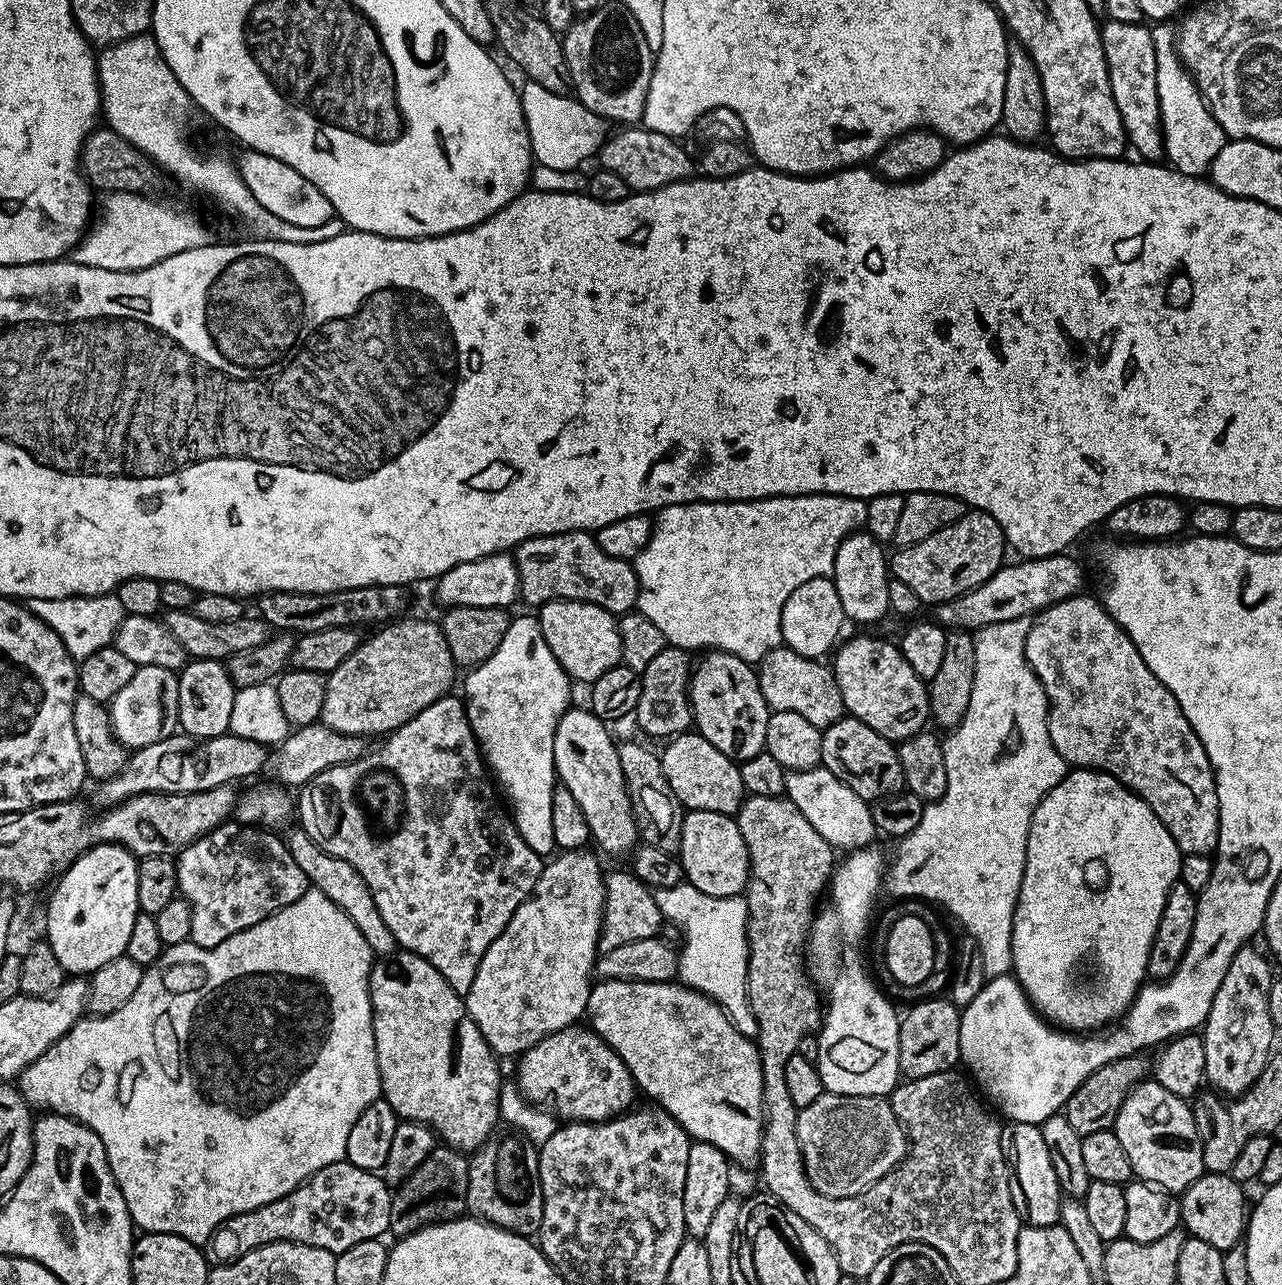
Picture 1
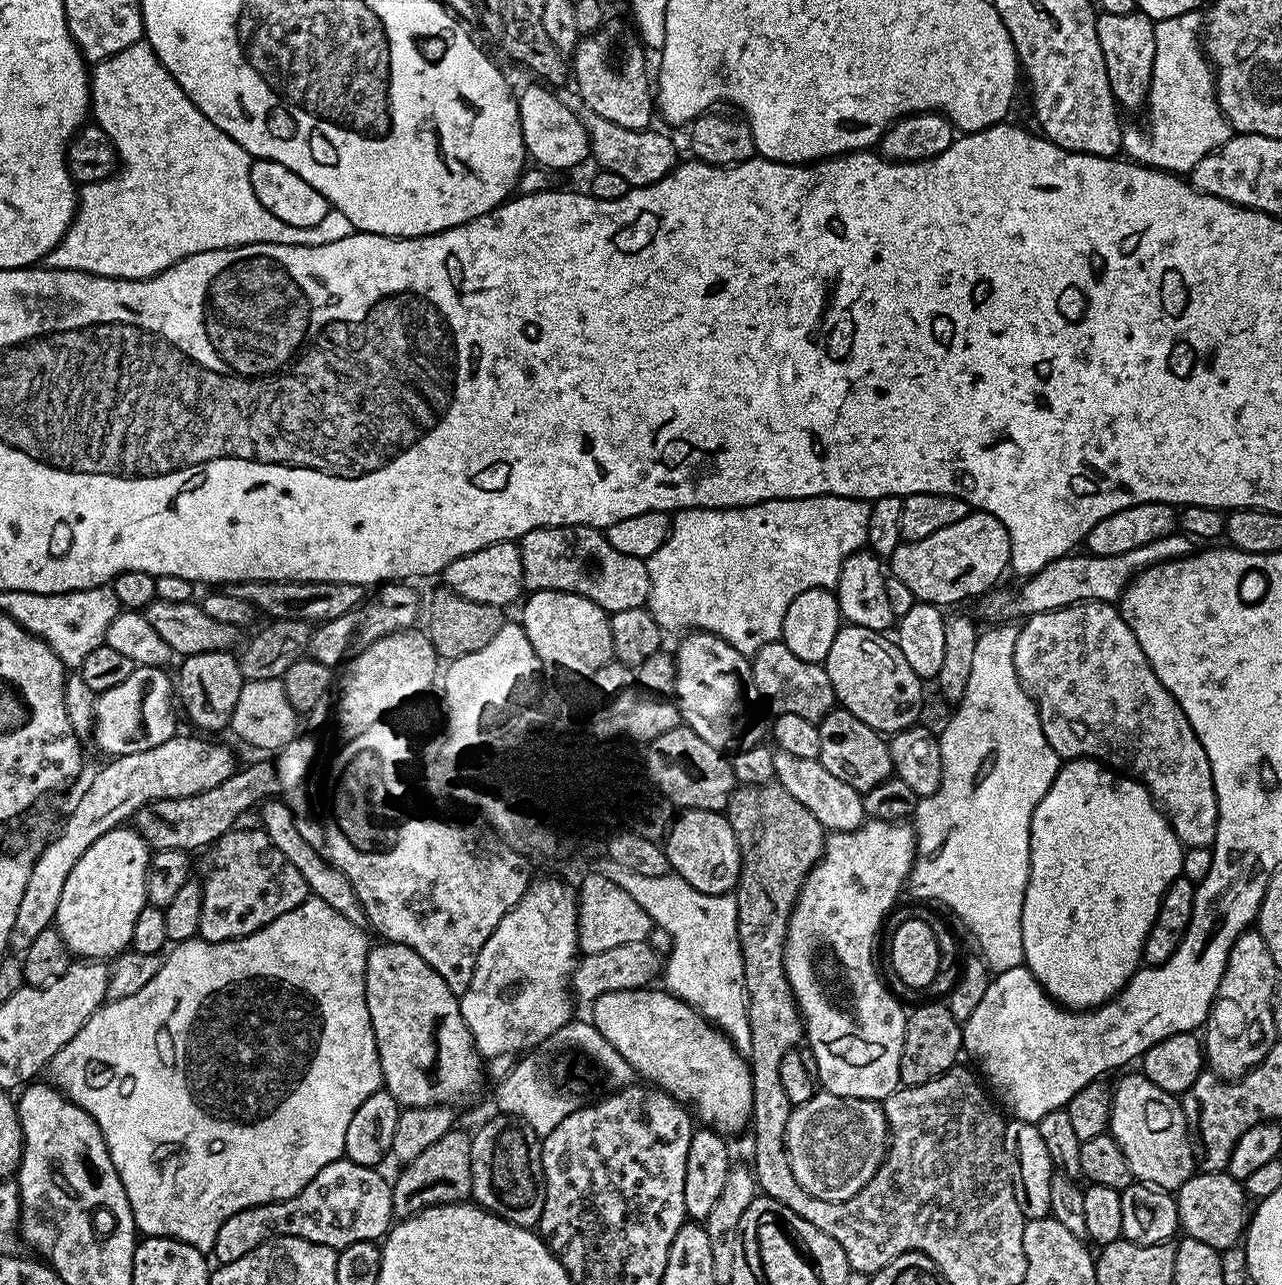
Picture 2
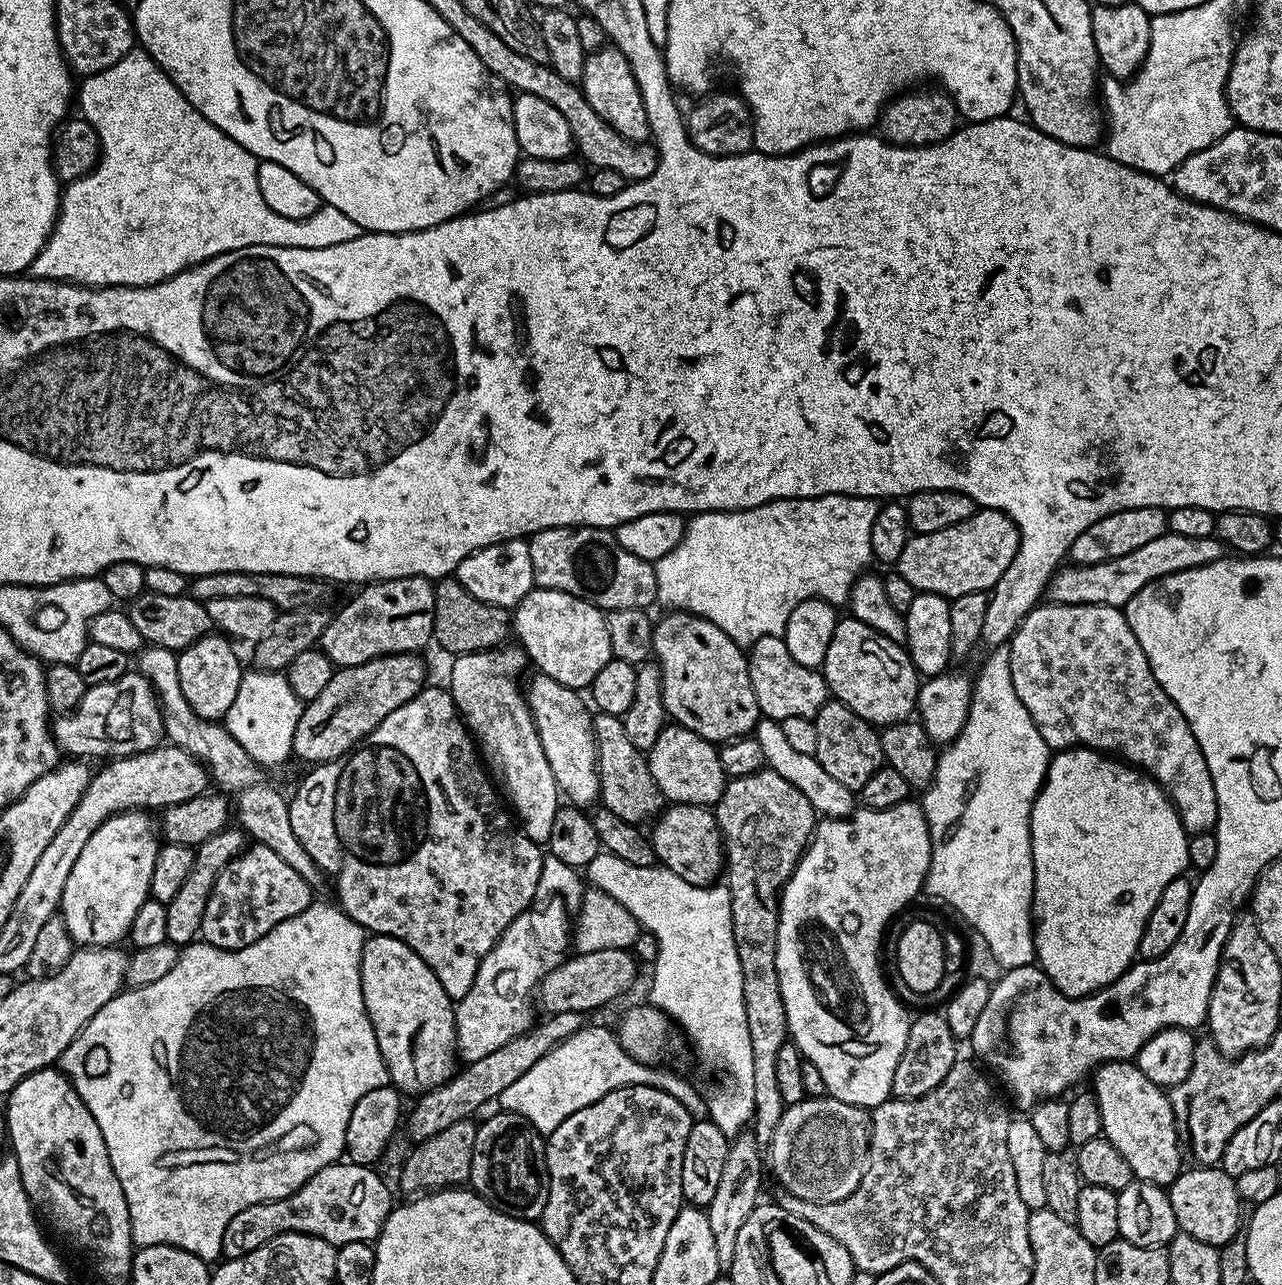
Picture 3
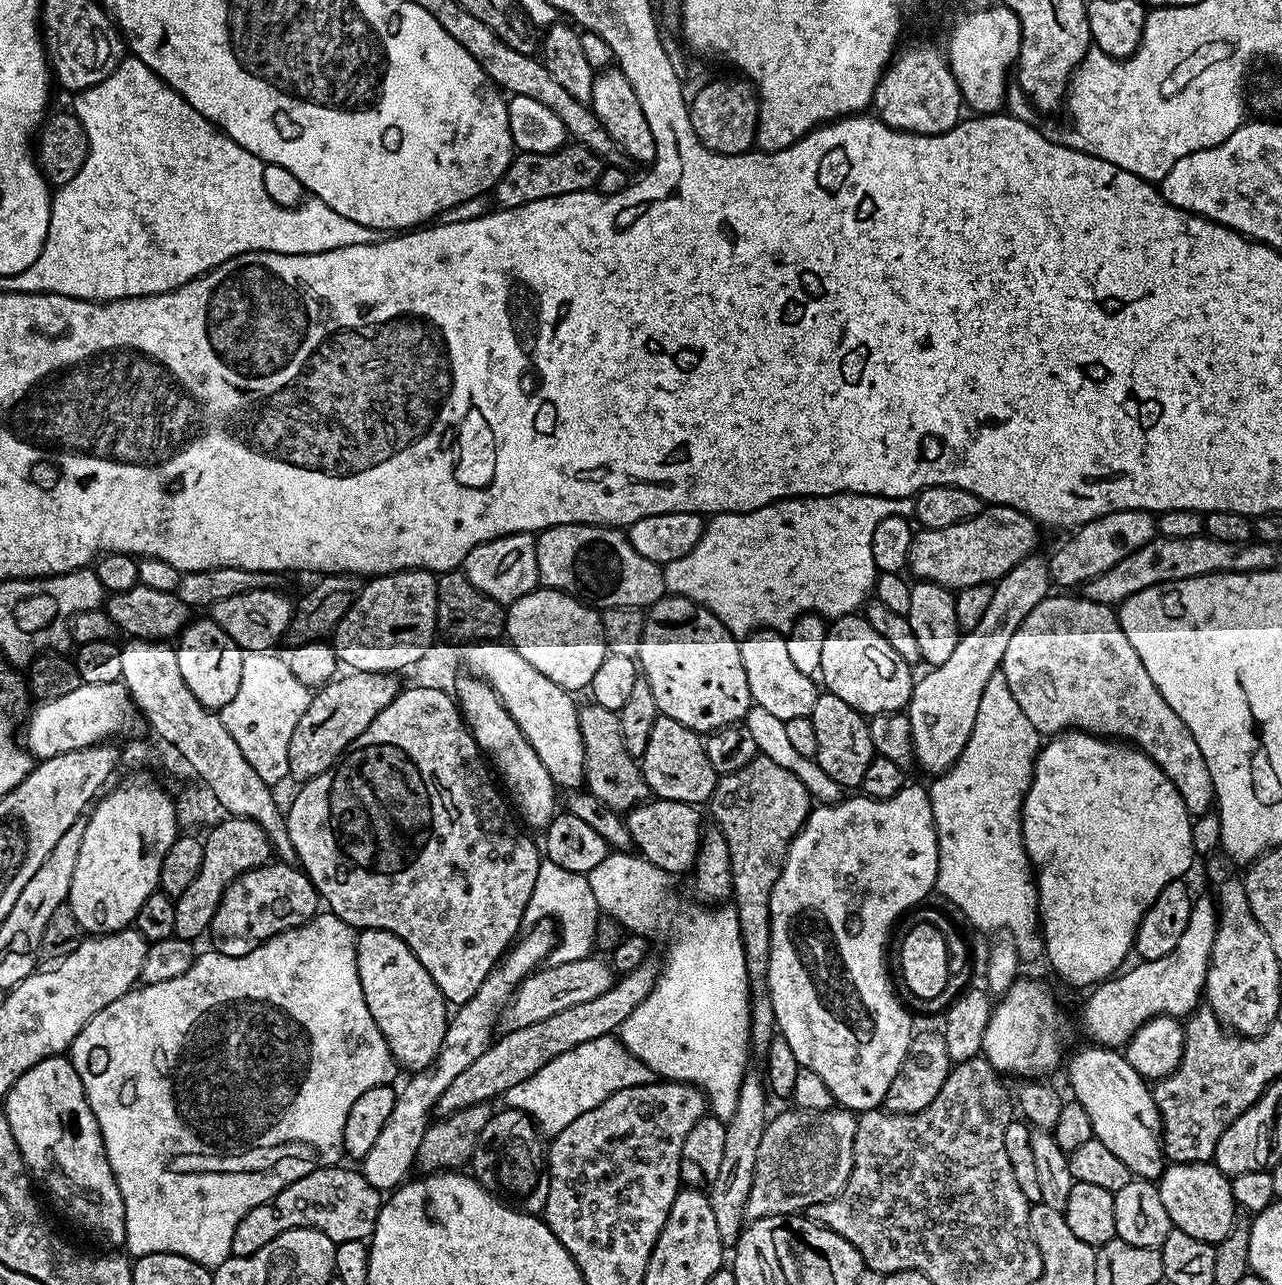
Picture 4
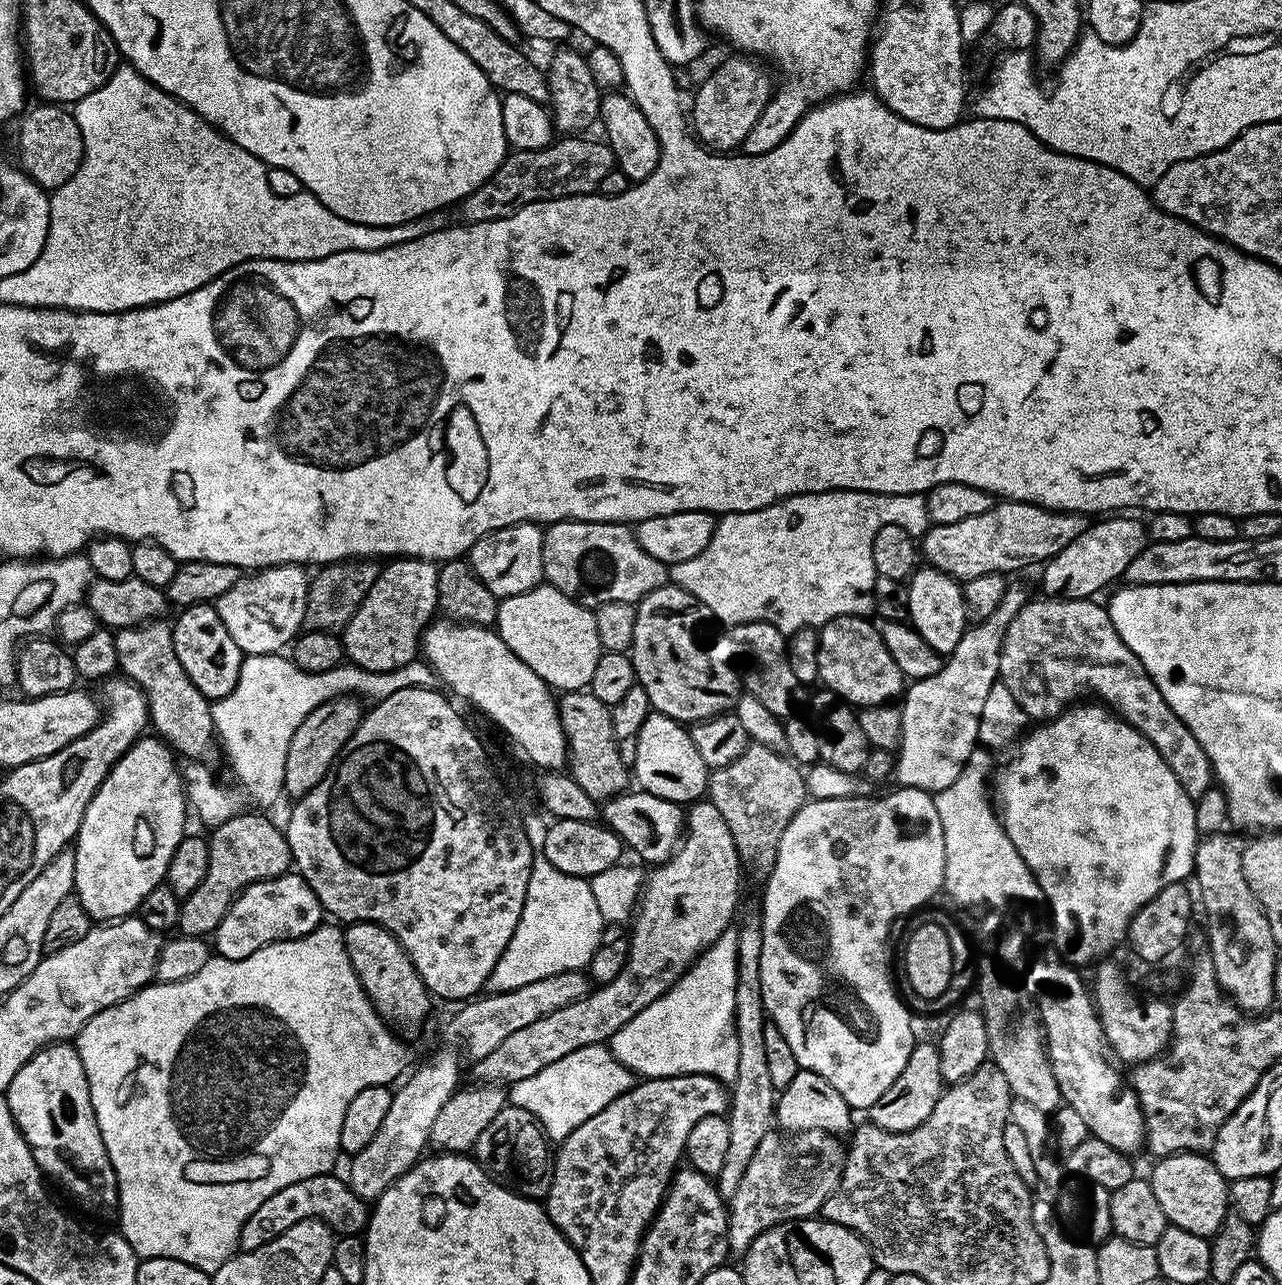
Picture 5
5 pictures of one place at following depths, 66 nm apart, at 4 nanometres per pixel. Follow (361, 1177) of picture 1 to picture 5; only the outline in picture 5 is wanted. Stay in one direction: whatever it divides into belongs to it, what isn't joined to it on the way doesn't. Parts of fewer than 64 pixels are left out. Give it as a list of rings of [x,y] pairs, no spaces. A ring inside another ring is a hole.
[[[325,1174],[306,1178],[302,1182],[294,1182],[294,1186],[286,1186],[286,1190],[278,1190],[274,1198],[266,1198],[240,1231],[240,1252],[258,1250],[258,1246],[266,1246],[266,1242],[274,1242],[278,1234],[286,1234],[290,1226],[298,1226],[303,1220],[321,1220],[329,1228],[340,1234],[360,1234],[367,1229],[369,1205],[348,1185],[347,1179],[336,1177],[336,1174]]]

